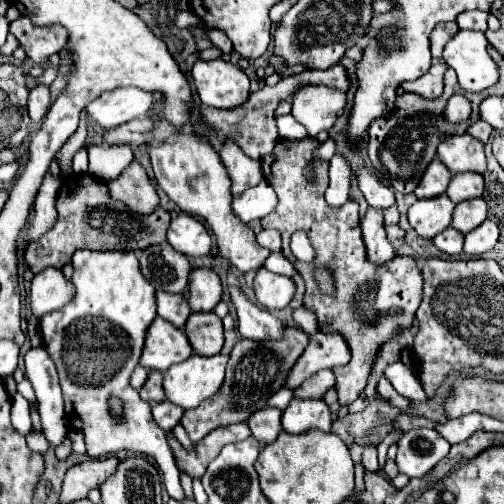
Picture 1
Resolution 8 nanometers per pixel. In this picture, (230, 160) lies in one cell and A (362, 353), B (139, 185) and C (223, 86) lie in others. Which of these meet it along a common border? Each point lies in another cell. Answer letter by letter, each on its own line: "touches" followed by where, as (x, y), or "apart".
A: touches (261, 169)
B: apart
C: apart

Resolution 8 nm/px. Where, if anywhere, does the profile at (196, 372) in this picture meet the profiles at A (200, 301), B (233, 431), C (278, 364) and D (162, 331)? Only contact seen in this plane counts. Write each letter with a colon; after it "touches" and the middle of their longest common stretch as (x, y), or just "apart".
A: apart
B: apart
C: touches (216, 392)
D: touches (178, 363)

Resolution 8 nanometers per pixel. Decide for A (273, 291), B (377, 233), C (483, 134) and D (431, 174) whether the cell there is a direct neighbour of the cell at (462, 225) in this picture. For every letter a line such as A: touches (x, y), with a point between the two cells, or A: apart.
A: apart
B: apart
C: apart
D: apart

